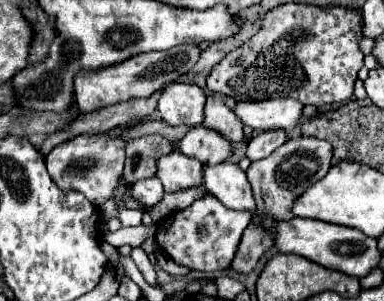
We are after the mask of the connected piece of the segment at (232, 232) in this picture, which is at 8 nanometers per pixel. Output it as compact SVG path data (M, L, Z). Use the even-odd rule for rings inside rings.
M205 194L185 210L163 218L157 224L155 240L159 248L177 264L199 272L217 272L231 266L243 230L249 226L249 222L251 214L229 210L213 194Z

